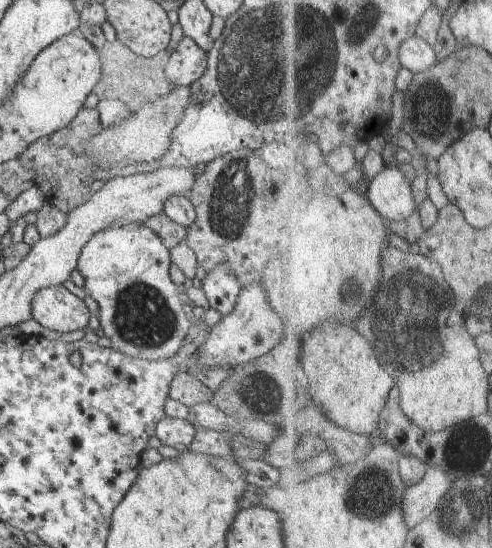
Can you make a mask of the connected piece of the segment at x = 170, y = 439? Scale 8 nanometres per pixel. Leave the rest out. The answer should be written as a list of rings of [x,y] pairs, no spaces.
[[[164,416],[155,427],[155,436],[162,445],[187,451],[190,448],[197,429],[186,419]]]

